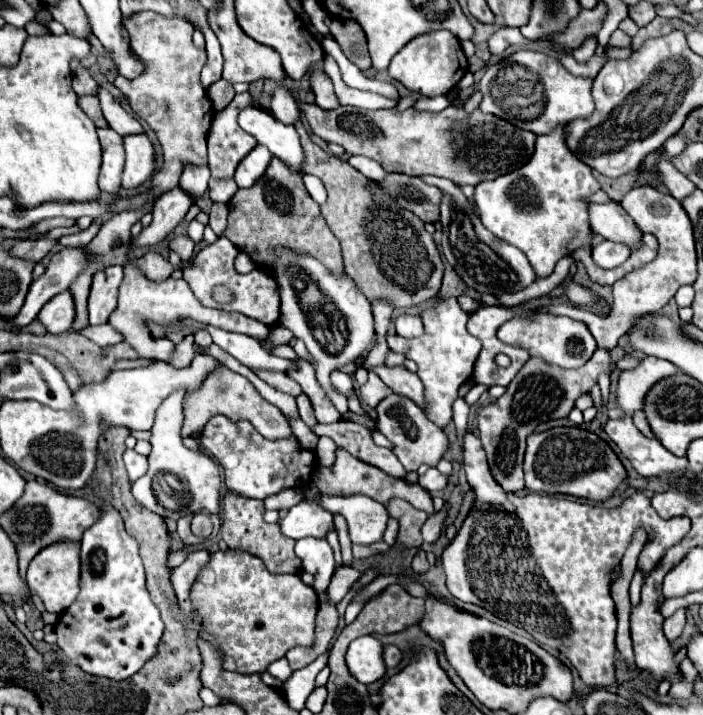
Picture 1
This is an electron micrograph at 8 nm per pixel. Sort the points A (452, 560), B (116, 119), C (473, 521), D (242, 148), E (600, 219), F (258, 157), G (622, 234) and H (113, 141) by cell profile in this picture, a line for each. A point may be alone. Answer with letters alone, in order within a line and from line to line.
A C
B
D
E G
F
H

